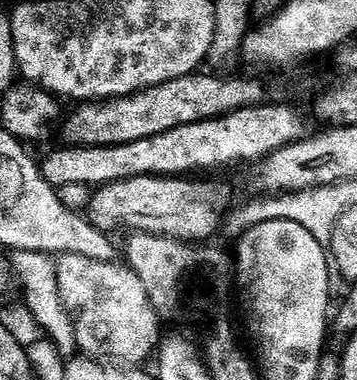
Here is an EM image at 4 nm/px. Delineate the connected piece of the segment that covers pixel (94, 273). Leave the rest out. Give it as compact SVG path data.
M65 254L56 265L58 272L60 295L64 306L72 315L72 323L76 325L76 345L89 358L111 360L116 364L144 364L148 357L161 345L161 315L152 307L146 296L146 288L142 288L142 280L135 274L131 266L119 261L103 262L87 259L80 254Z

